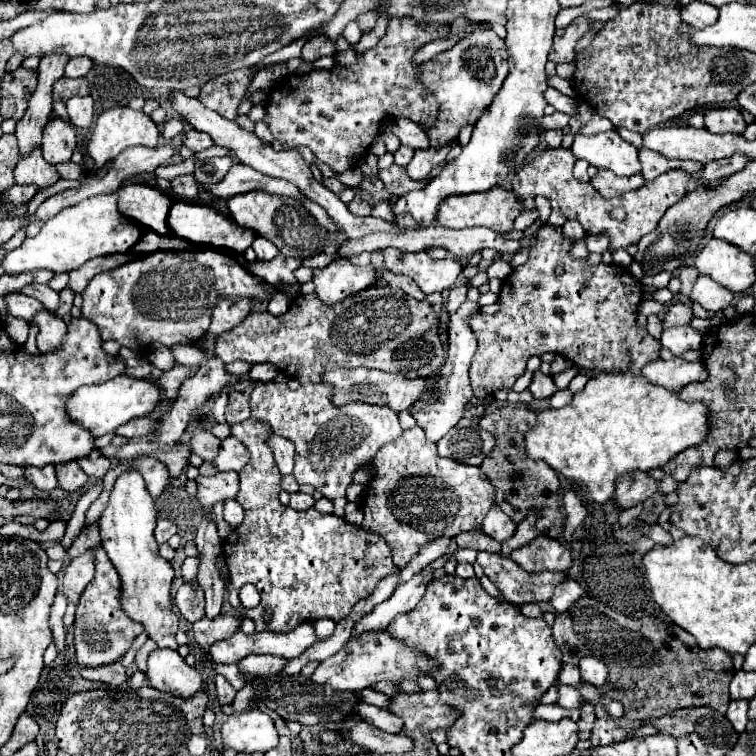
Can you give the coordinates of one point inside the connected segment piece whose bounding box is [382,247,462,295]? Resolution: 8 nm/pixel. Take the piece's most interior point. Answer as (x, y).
(431, 276)

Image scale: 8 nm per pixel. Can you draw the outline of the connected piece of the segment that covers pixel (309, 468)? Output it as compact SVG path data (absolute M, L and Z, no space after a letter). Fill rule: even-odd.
M258 383L250 395L250 417L262 423L268 423L272 433L290 439L296 445L296 465L294 477L298 483L310 483L318 493L328 497L334 503L334 515L344 517L346 505L346 487L354 481L352 475L364 465L370 463L372 455L392 439L402 435L402 427L398 423L398 415L388 407L368 405L368 403L350 403L344 407L334 407L330 403L330 385L302 385L296 391L288 389L286 383Z

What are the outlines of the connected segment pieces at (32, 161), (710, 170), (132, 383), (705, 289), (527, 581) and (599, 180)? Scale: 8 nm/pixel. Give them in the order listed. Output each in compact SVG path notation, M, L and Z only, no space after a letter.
M34 149L28 157L22 157L14 169L14 179L18 185L34 185L36 191L42 191L54 185L60 175L54 165L46 163L40 149Z
M736 153L728 159L720 159L720 161L712 161L708 165L704 165L704 169L700 171L700 181L702 183L710 183L710 181L718 181L718 179L726 179L732 173L740 171L746 163L750 161L750 157Z
M128 375L114 377L102 385L88 385L80 387L70 399L68 399L68 415L78 421L82 427L86 427L94 437L102 437L110 431L116 431L122 423L128 423L130 419L150 415L154 407L160 401L160 389L156 383L148 379L136 379Z
M700 275L698 281L696 281L696 285L694 285L694 289L692 289L690 299L696 301L696 303L700 303L708 311L722 311L728 305L732 305L734 293L728 291L726 287L720 287L708 275Z
M478 553L478 563L502 597L516 607L550 601L556 585L566 579L566 573L526 573L510 557L500 553Z
M600 169L592 179L590 183L596 187L596 191L610 199L610 197L616 197L616 195L624 195L628 191L634 191L634 189L640 189L644 185L644 177L642 175L632 175L632 177L618 177L618 175L612 175L612 171L608 169Z

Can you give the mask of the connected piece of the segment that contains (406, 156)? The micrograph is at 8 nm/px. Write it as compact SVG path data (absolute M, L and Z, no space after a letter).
M402 145L402 147L394 153L394 163L404 167L404 165L408 165L408 163L412 161L412 157L414 157L414 149L412 149L412 147L404 147L404 145Z

